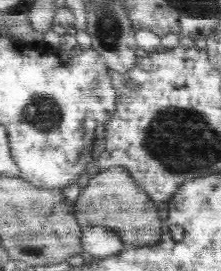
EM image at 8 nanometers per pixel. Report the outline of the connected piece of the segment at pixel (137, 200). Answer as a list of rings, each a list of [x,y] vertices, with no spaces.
[[[123,167],[100,170],[89,179],[77,198],[74,214],[82,228],[106,227],[116,232],[130,248],[153,246],[160,241],[163,221],[158,214],[159,209]]]

